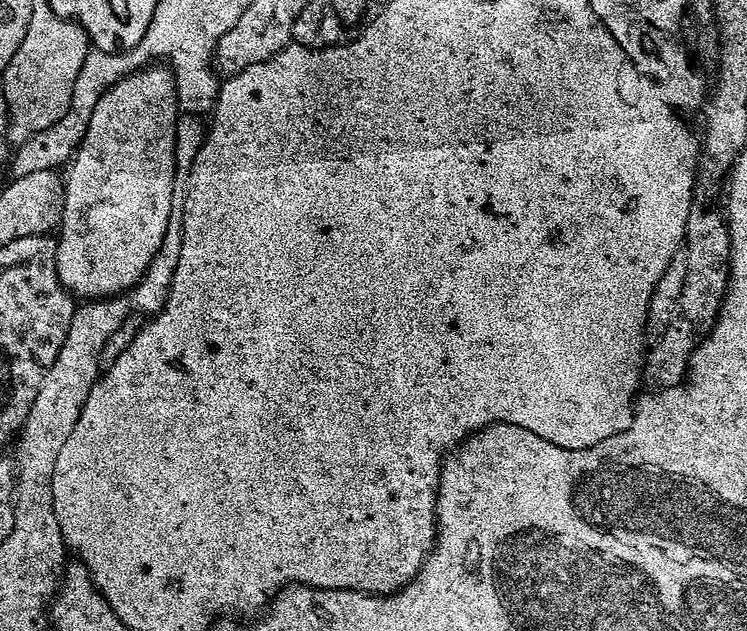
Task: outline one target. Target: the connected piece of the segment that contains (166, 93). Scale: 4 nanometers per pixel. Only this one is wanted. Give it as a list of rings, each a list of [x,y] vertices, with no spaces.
[[[145,66],[128,76],[122,77],[113,88],[108,88],[106,94],[102,94],[102,98],[98,98],[98,106],[94,106],[94,114],[90,114],[90,126],[86,126],[86,134],[82,138],[82,142],[76,148],[76,154],[72,157],[67,165],[66,173],[63,177],[63,208],[60,210],[60,219],[58,223],[58,235],[56,236],[56,274],[60,279],[60,284],[67,292],[72,293],[73,297],[79,298],[81,301],[86,300],[104,300],[107,296],[118,296],[126,294],[133,288],[134,285],[146,274],[146,270],[150,266],[150,262],[154,258],[154,254],[158,250],[158,246],[162,246],[162,238],[166,238],[166,226],[170,218],[170,198],[174,194],[174,182],[176,181],[176,155],[174,154],[174,138],[176,137],[176,121],[178,119],[178,111],[176,112],[176,87],[178,81],[171,67],[152,68],[156,66]]]

